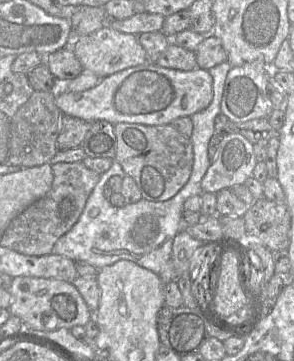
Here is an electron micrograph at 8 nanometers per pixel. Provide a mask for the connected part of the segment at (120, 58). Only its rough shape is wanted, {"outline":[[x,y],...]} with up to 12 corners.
{"outline":[[108,26],[73,38],[100,78],[146,63],[136,35]]}

